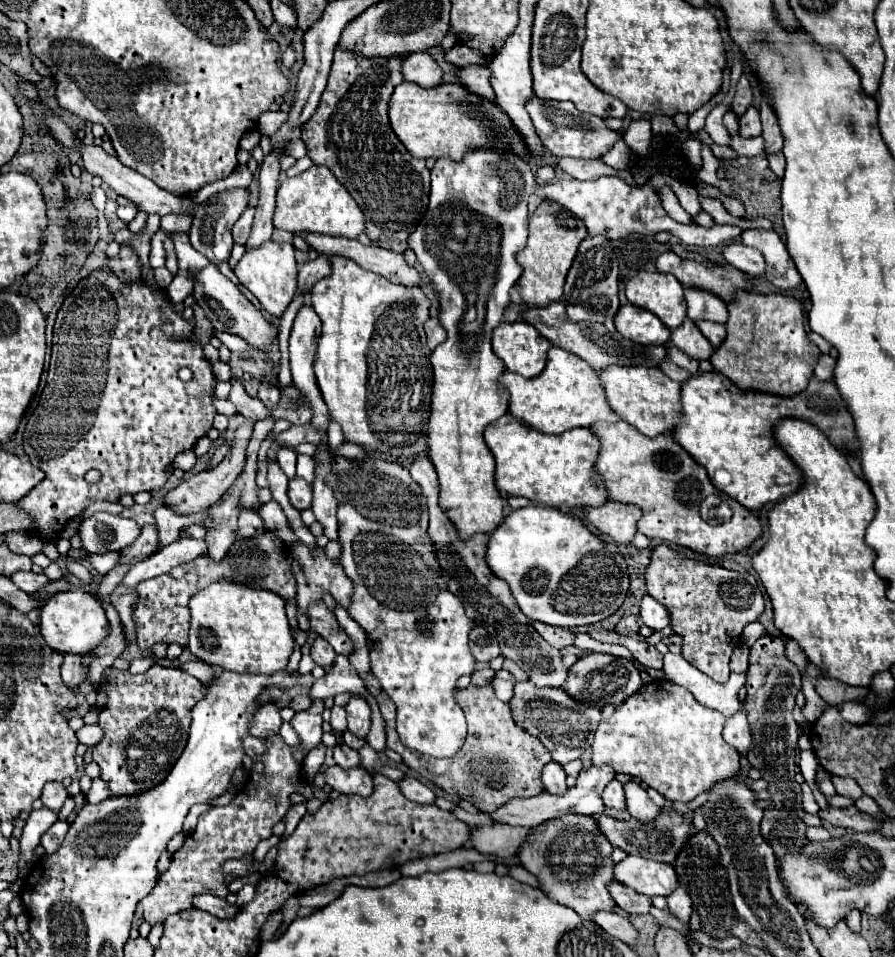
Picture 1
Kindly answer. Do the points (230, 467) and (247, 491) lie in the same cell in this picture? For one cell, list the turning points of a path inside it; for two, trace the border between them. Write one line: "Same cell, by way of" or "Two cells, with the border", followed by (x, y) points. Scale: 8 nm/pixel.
Two cells, with the border (210, 507), (217, 504), (222, 495), (226, 493), (230, 485), (233, 485), (238, 475), (240, 475), (241, 470), (246, 464), (246, 451), (252, 434)

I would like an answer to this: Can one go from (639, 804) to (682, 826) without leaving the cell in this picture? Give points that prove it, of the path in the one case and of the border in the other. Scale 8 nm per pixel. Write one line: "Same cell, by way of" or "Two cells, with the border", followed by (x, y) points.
Two cells, with the border (632, 817), (635, 817), (636, 819), (639, 819), (643, 822), (648, 822), (660, 814), (661, 808)

